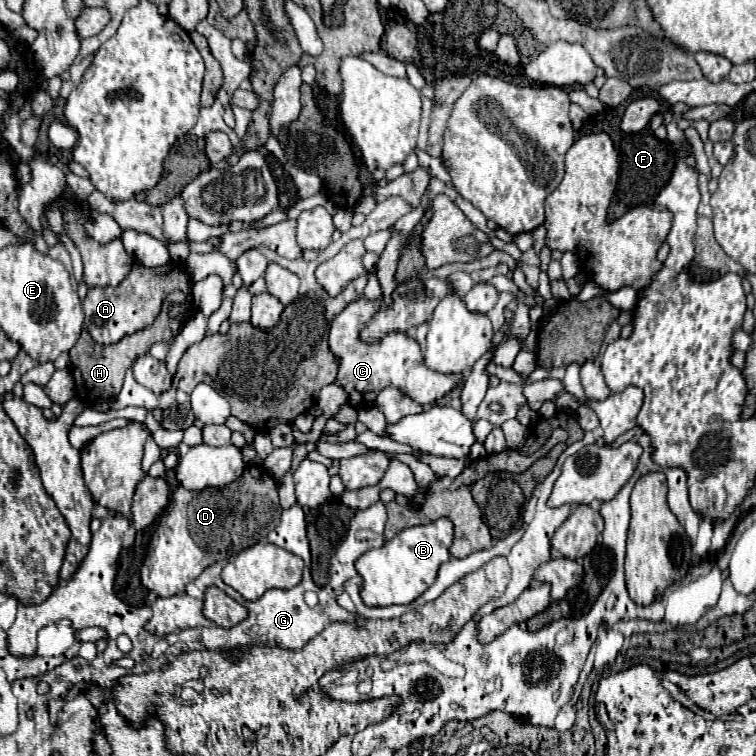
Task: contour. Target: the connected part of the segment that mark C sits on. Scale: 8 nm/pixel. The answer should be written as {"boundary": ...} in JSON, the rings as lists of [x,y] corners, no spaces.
{"boundary":[[[361,297],[359,301],[349,303],[333,319],[331,329],[329,329],[329,349],[333,355],[337,355],[341,359],[339,375],[337,375],[335,383],[345,387],[345,391],[349,393],[351,405],[357,405],[357,409],[373,407],[379,391],[383,391],[385,387],[397,387],[401,391],[407,391],[407,395],[411,395],[411,399],[415,399],[417,403],[431,405],[437,399],[445,397],[449,391],[453,391],[461,381],[465,381],[461,373],[443,375],[443,373],[431,371],[423,363],[421,345],[403,333],[387,335],[379,343],[373,343],[373,345],[359,341],[359,331],[365,327],[367,319],[371,319],[371,315],[375,315],[379,305],[381,305],[381,301],[367,301]]]}

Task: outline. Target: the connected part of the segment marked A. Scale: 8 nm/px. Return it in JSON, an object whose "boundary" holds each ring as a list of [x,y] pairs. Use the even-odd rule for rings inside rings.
{"boundary":[[[135,265],[119,287],[89,289],[89,293],[83,301],[85,329],[97,343],[111,345],[111,343],[117,343],[123,335],[131,335],[135,331],[149,327],[161,311],[161,301],[169,293],[169,283],[177,283],[177,289],[191,293],[191,279],[183,271],[185,271],[183,267],[177,269],[175,265],[163,265],[163,267],[155,267],[155,269]],[[181,275],[185,275],[185,279]]]}

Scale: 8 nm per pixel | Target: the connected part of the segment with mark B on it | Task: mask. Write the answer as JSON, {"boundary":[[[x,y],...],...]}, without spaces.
{"boundary":[[[441,517],[429,525],[407,527],[399,531],[391,541],[379,549],[371,549],[357,559],[357,571],[363,577],[361,599],[369,607],[385,605],[407,605],[415,601],[423,591],[427,591],[441,567],[449,561],[449,547],[453,541],[453,523]]]}

